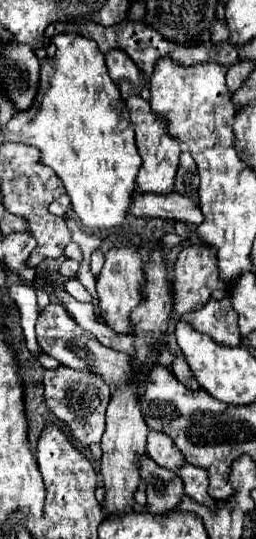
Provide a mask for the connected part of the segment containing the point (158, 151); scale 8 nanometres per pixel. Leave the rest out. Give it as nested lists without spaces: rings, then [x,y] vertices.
[[[125,82],[119,84],[121,90],[121,98],[123,104],[129,112],[133,130],[135,130],[135,142],[137,142],[137,150],[143,158],[141,170],[137,174],[137,186],[141,190],[141,194],[145,192],[153,192],[153,194],[169,194],[173,192],[173,182],[175,182],[175,172],[179,166],[179,144],[177,140],[169,138],[169,134],[165,134],[165,122],[161,122],[157,116],[151,114],[149,102],[145,102],[141,96],[133,94],[133,90],[129,90],[129,86],[125,86]]]

